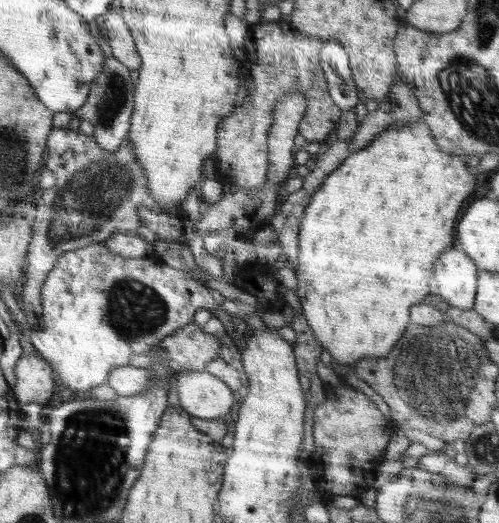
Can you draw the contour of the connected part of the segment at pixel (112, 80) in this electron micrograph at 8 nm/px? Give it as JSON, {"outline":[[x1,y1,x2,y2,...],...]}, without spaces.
{"outline":[[105,57,99,76,90,84,90,91,85,102,81,107,73,110,76,118,88,120,93,124,95,144,105,152,117,152,119,146,125,142,125,135,130,130,135,88,135,83,130,78,130,71,116,58]]}

